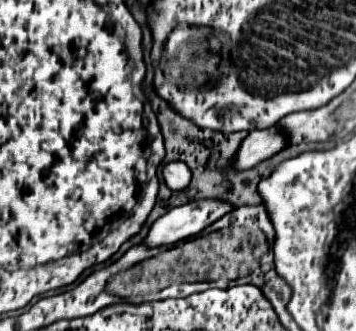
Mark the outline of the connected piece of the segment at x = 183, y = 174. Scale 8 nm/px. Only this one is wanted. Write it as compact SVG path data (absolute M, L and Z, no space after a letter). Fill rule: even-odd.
M168 162L168 164L164 166L164 172L162 172L162 174L164 174L166 186L168 186L172 192L182 192L182 190L186 190L188 184L190 184L190 178L192 178L190 168L184 166L184 162Z

